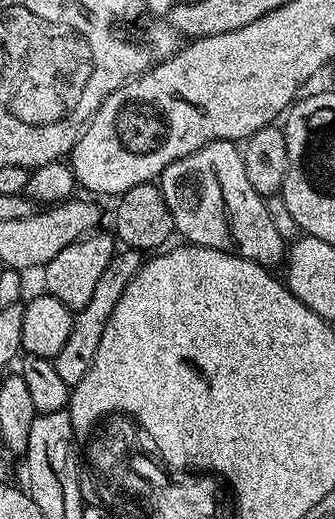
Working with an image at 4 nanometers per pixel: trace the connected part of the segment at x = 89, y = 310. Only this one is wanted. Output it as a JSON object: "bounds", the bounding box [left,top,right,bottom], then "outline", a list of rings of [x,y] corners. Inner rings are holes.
{"bounds":[52,249,142,389],"outline":[[[120,249],[113,255],[110,265],[106,265],[106,270],[102,273],[102,278],[98,281],[98,286],[94,288],[93,295],[86,306],[75,312],[70,337],[66,345],[62,345],[62,353],[58,353],[52,360],[54,369],[58,369],[58,374],[62,381],[71,389],[86,377],[90,365],[94,365],[94,353],[98,353],[98,343],[102,341],[102,331],[106,329],[106,321],[110,321],[110,313],[114,313],[114,305],[118,305],[118,297],[122,297],[122,289],[130,285],[130,281],[138,273],[142,264],[141,252],[135,249]]]}

